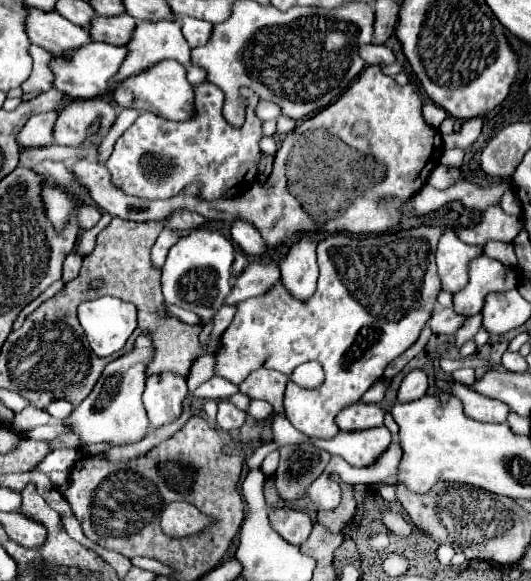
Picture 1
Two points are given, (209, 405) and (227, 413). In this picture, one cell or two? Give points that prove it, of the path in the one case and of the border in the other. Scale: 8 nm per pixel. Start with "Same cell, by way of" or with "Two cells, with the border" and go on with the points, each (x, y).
Two cells, with the border (218, 401), (216, 422), (217, 425), (221, 428), (221, 431)

